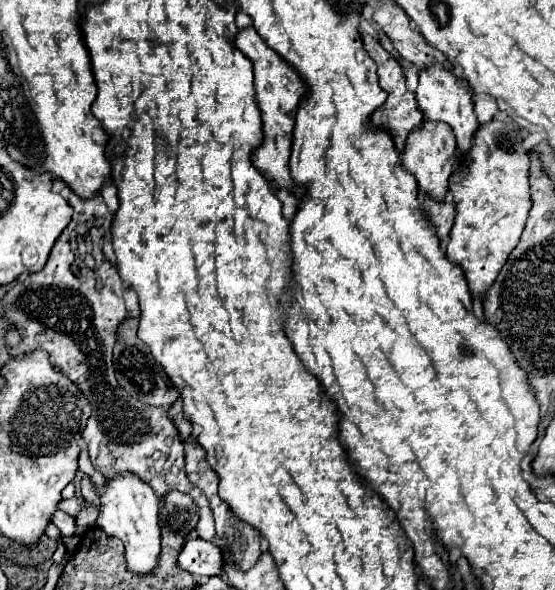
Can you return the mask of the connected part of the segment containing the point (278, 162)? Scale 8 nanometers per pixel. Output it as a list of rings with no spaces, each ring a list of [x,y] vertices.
[[[251,26],[239,30],[235,44],[253,62],[255,100],[263,118],[263,148],[259,148],[253,154],[253,164],[263,174],[267,174],[277,186],[285,186],[293,196],[297,196],[297,188],[289,178],[289,152],[291,152],[291,136],[295,126],[295,112],[299,100],[305,94],[305,84],[299,78],[299,74],[291,68],[291,64],[287,64],[275,50],[271,50]]]

